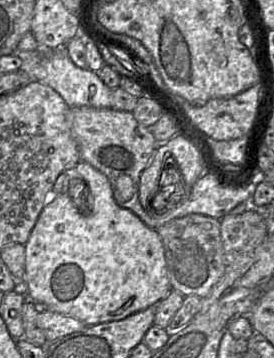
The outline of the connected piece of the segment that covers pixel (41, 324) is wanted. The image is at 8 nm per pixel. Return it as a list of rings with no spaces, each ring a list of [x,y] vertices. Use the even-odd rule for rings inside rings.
[[[41,304],[40,312],[36,318],[36,325],[44,332],[47,341],[53,341],[67,334],[89,327],[74,317],[55,312]]]

